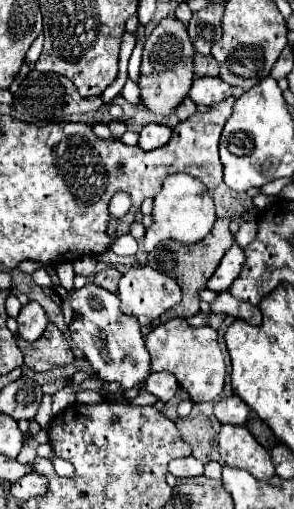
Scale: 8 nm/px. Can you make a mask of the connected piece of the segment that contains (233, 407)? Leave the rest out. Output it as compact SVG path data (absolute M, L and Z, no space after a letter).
M237 395L219 399L215 405L215 417L219 419L219 423L243 425L247 419L247 413L249 413L249 407Z

